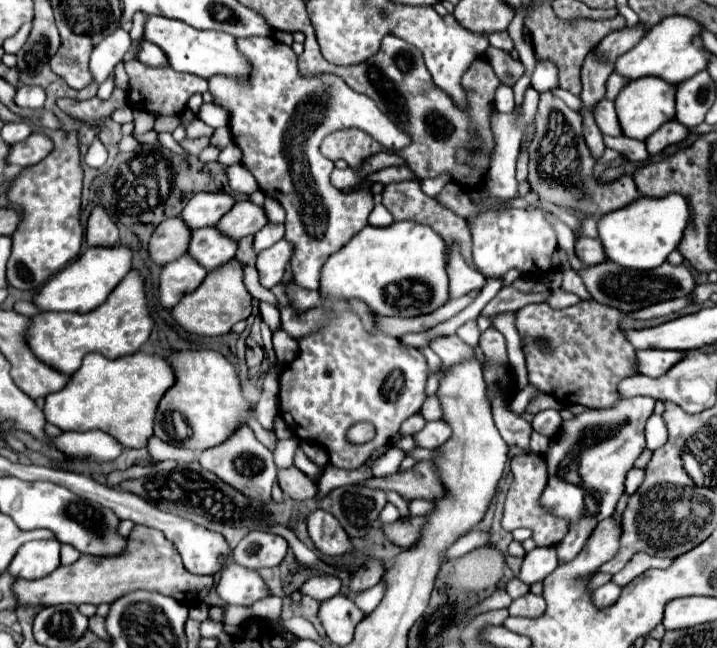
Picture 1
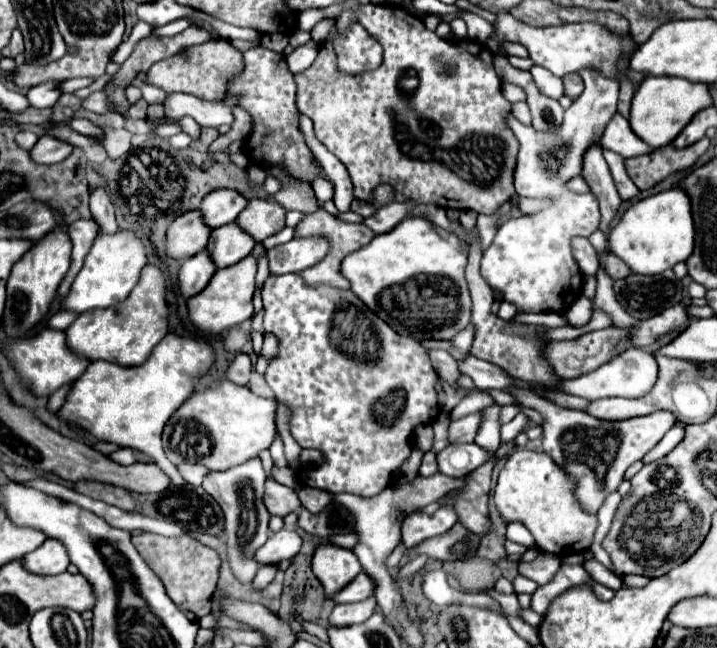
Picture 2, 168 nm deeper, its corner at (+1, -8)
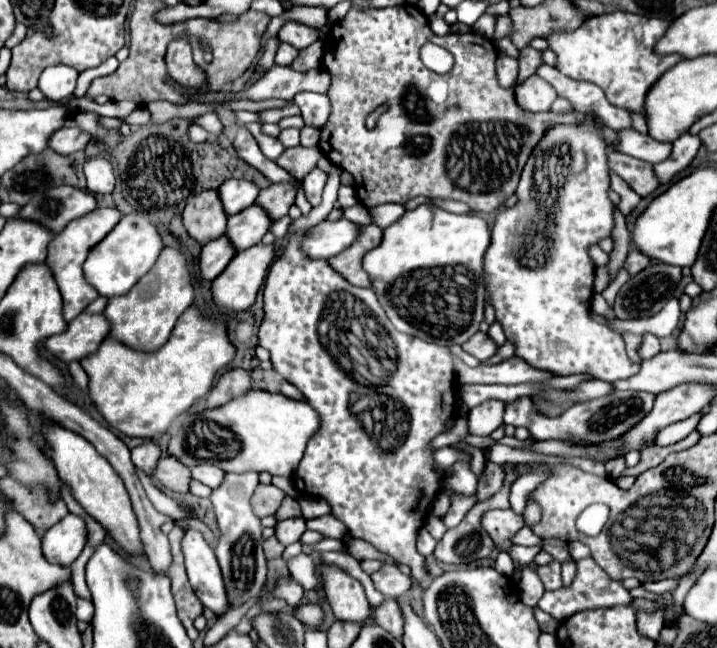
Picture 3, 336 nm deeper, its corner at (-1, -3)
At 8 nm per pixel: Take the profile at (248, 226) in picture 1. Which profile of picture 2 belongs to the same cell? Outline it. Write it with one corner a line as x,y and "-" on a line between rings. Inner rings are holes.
251,199
239,213
239,225
249,231
259,243
285,227
285,209
271,199

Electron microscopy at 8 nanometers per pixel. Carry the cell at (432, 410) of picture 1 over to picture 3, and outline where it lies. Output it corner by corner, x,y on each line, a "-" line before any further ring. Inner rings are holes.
613,392
605,398
597,398
593,402
585,404
573,404
569,410
565,410
559,418
547,418
541,412
535,410
533,402
529,396
521,396
513,402
505,402
505,422
511,426
525,426
533,438
545,440
545,438
555,438
555,440
579,440
579,442
589,442
589,444
601,444
607,440
613,440
621,434
625,434
629,428
633,428
645,414
653,408
655,394
649,392

